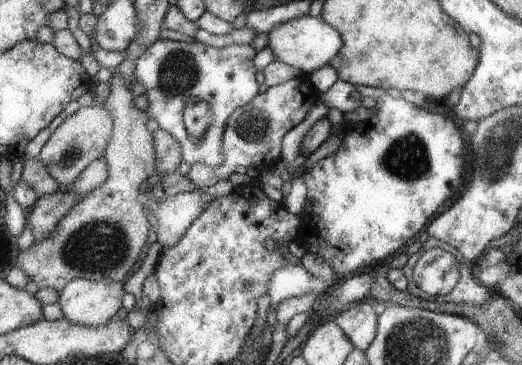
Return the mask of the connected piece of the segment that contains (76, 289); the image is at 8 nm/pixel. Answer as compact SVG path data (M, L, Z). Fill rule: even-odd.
M75 278L58 291L64 318L82 326L102 326L121 309L125 295L121 282L94 282Z

